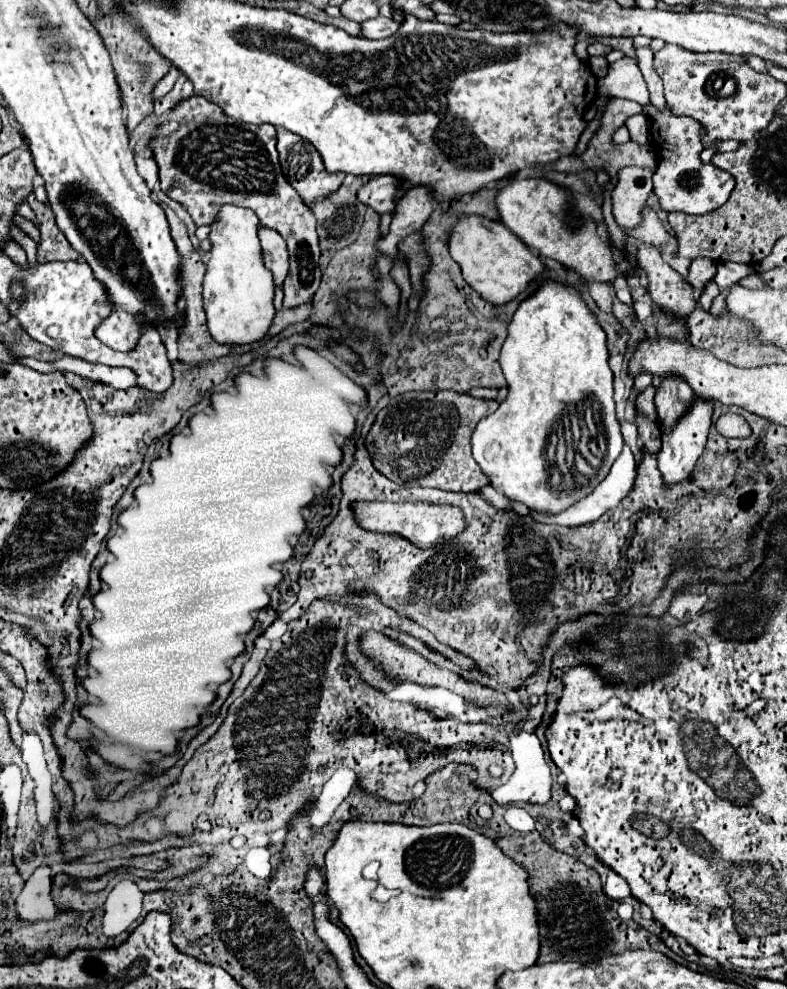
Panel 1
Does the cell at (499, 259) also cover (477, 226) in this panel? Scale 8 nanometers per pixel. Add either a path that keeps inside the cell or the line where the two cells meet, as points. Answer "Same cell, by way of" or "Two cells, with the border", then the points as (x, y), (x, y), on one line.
Same cell, by way of (489, 244)

